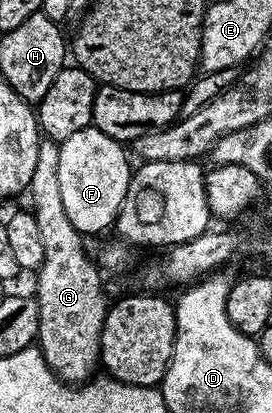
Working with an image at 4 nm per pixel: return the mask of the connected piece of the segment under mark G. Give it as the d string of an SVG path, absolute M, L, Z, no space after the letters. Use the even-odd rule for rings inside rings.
M43 137L39 141L36 168L28 187L29 205L36 216L40 240L44 244L44 260L36 271L36 297L40 312L36 345L57 378L71 384L85 384L95 377L100 366L102 329L108 301L106 290L102 287L103 275L82 243L85 242L84 235L76 229L72 220L68 220L68 212L64 212L64 199L60 197L58 147L59 143L51 138Z

